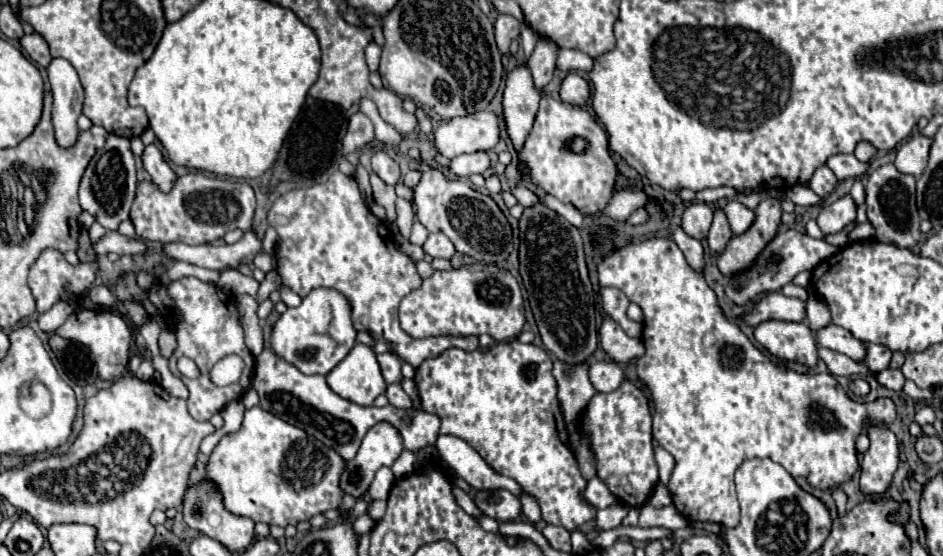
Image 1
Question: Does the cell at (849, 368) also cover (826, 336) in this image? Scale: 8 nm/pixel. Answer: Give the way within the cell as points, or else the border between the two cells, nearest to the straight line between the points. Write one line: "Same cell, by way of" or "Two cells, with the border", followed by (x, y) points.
Two cells, with the border (818, 346), (841, 352), (856, 362), (862, 361)

